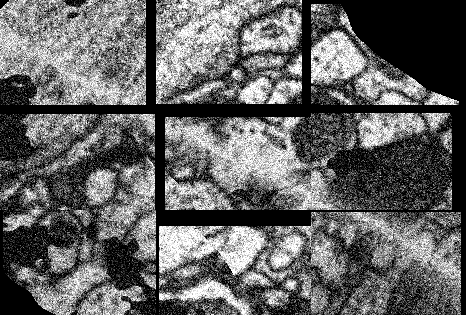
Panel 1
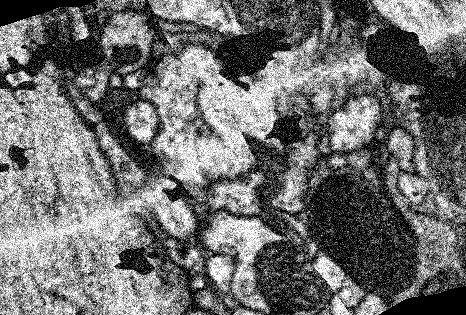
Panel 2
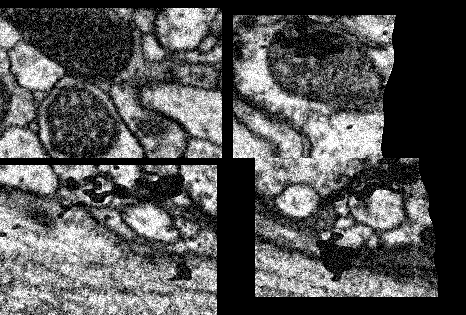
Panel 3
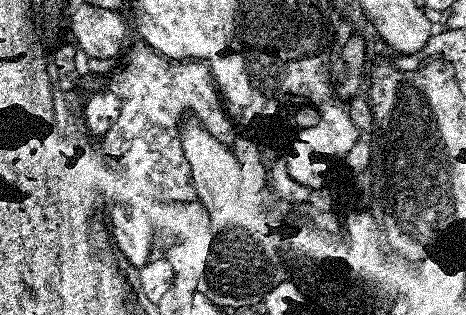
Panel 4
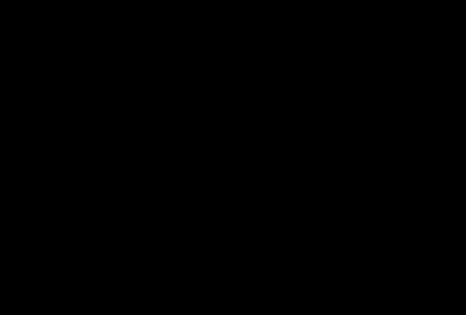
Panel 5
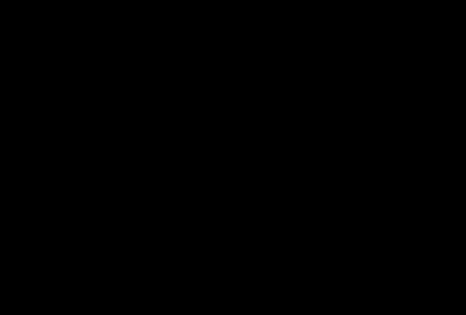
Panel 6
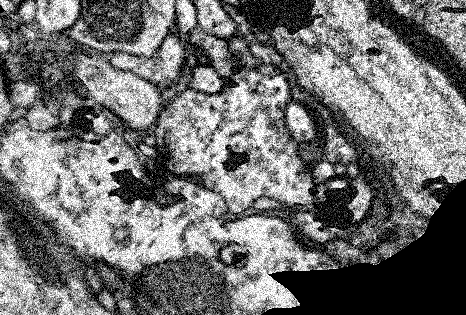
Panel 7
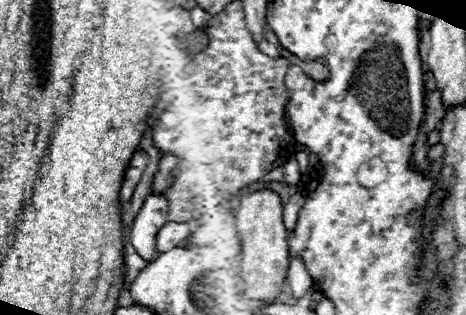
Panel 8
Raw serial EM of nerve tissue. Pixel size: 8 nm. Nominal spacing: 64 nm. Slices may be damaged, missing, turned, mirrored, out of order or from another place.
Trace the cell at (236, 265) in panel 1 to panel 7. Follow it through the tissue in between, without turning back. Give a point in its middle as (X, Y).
(135, 101)

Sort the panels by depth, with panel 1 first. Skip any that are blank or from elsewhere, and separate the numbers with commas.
1, 2, 3, 4, 7, 8

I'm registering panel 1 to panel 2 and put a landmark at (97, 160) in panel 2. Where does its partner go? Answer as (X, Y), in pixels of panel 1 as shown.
(79, 131)

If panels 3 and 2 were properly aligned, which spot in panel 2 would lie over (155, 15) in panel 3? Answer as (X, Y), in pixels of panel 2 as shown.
(366, 156)

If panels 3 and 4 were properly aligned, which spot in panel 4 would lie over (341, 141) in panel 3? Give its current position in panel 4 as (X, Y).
(195, 24)

